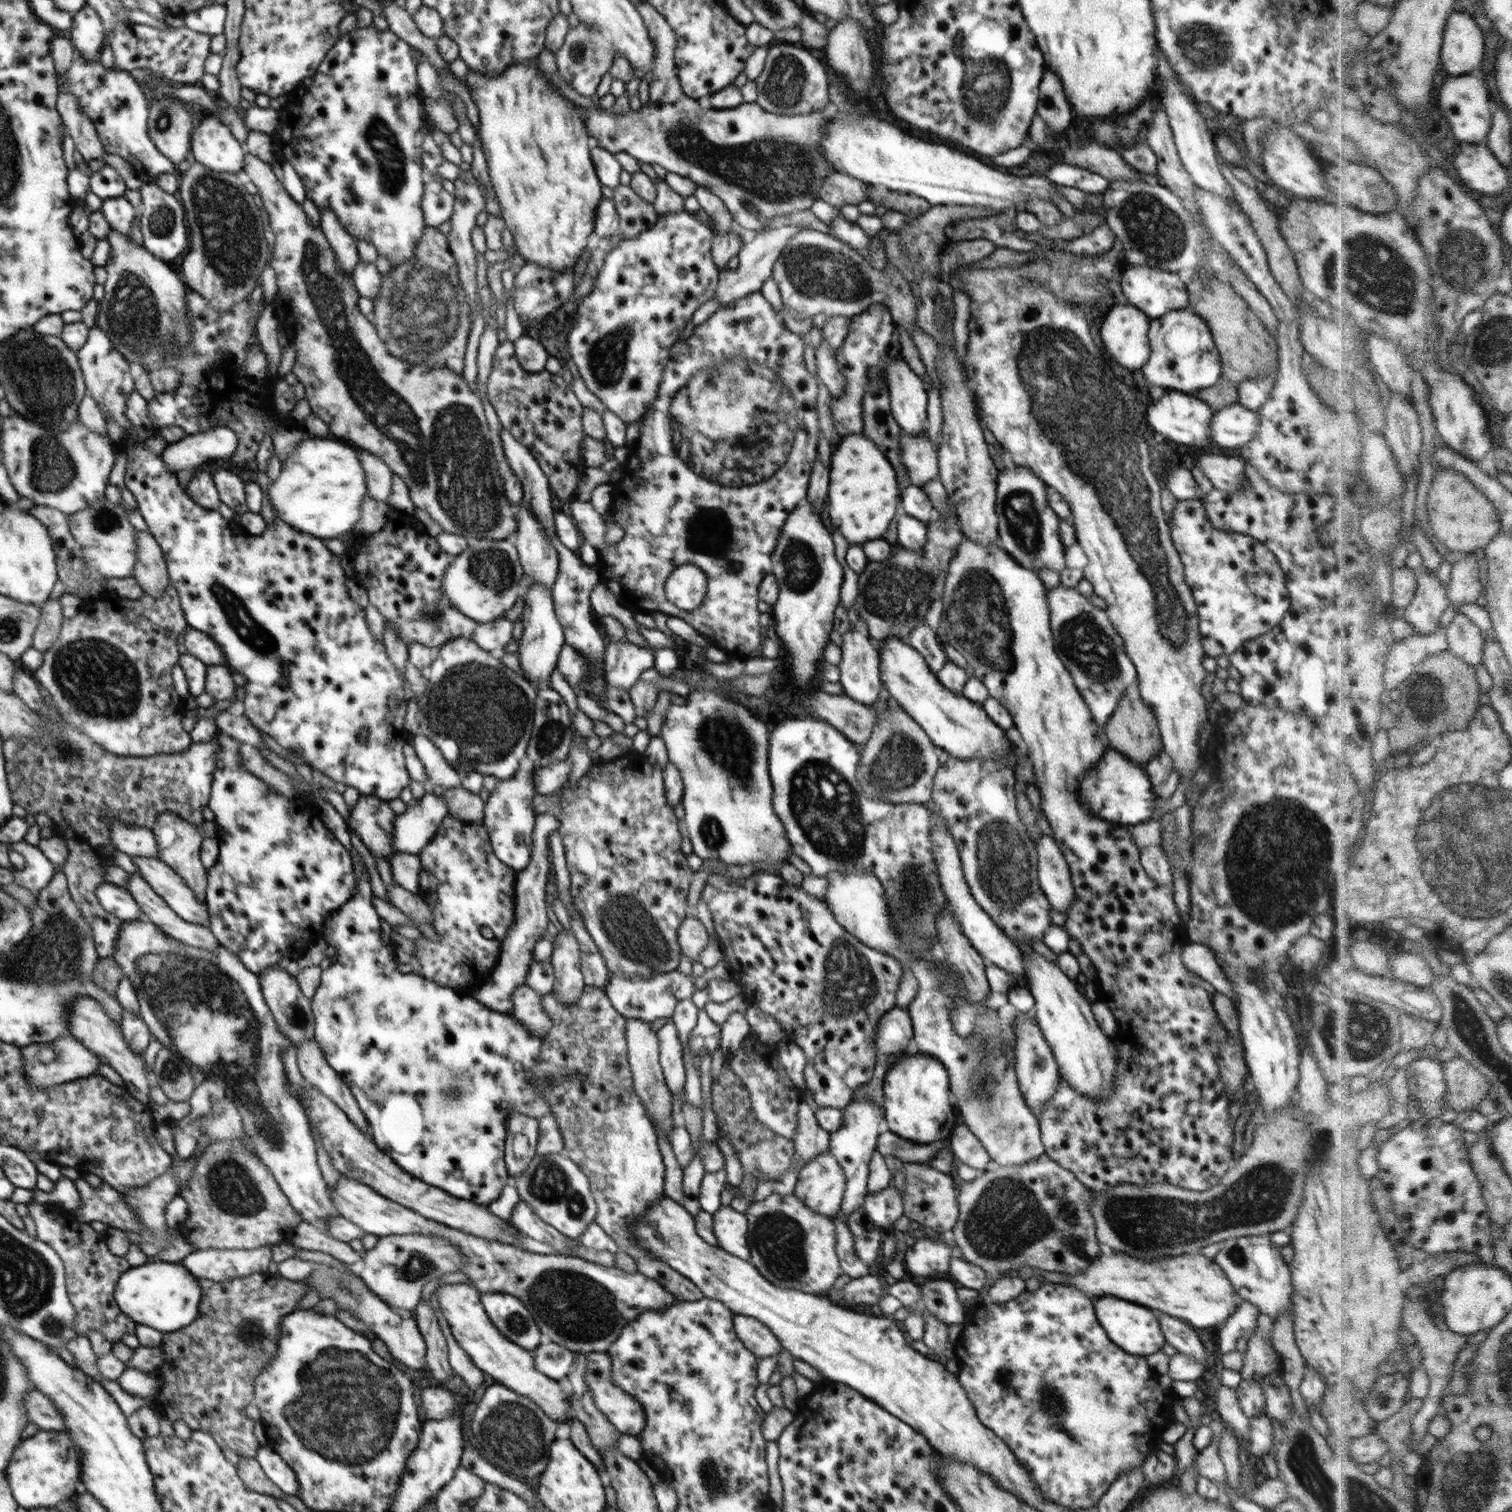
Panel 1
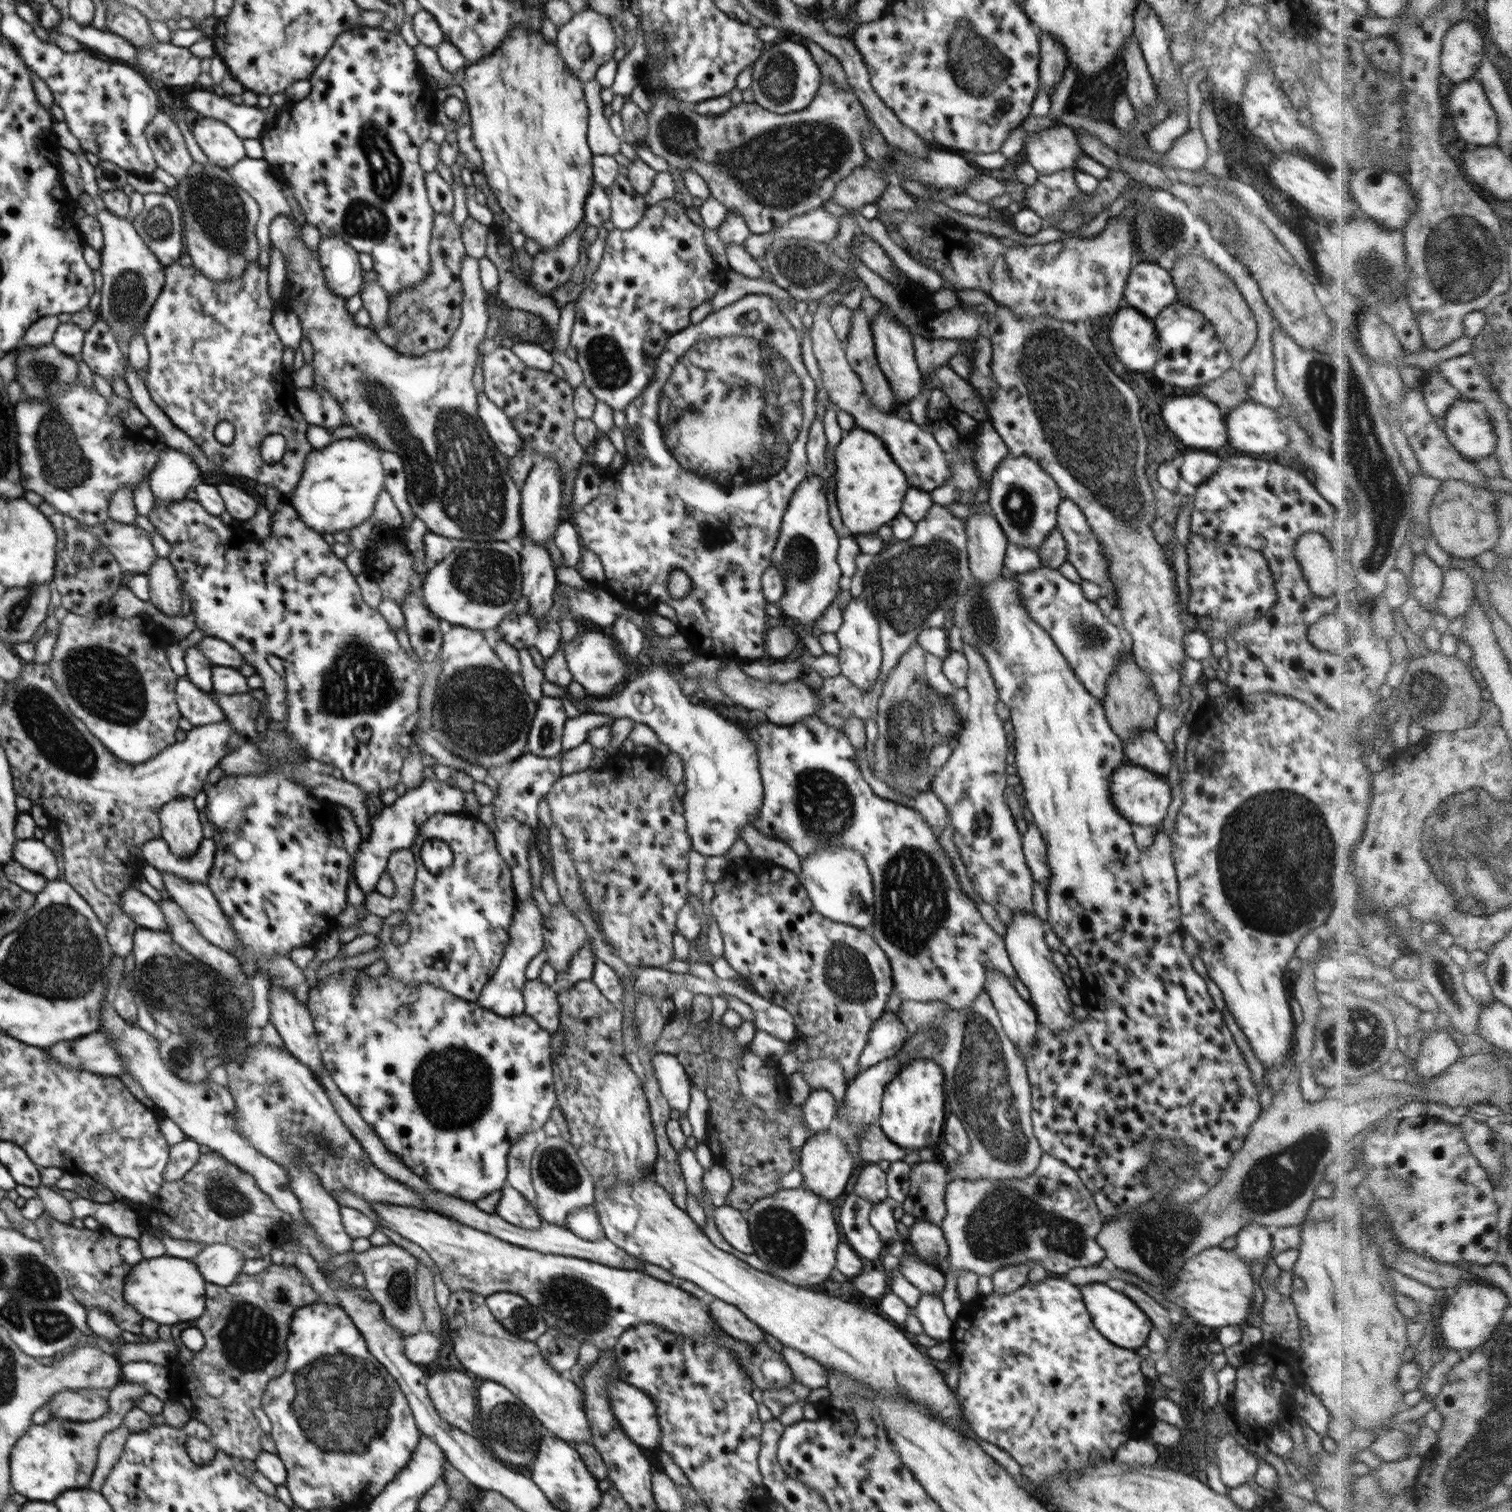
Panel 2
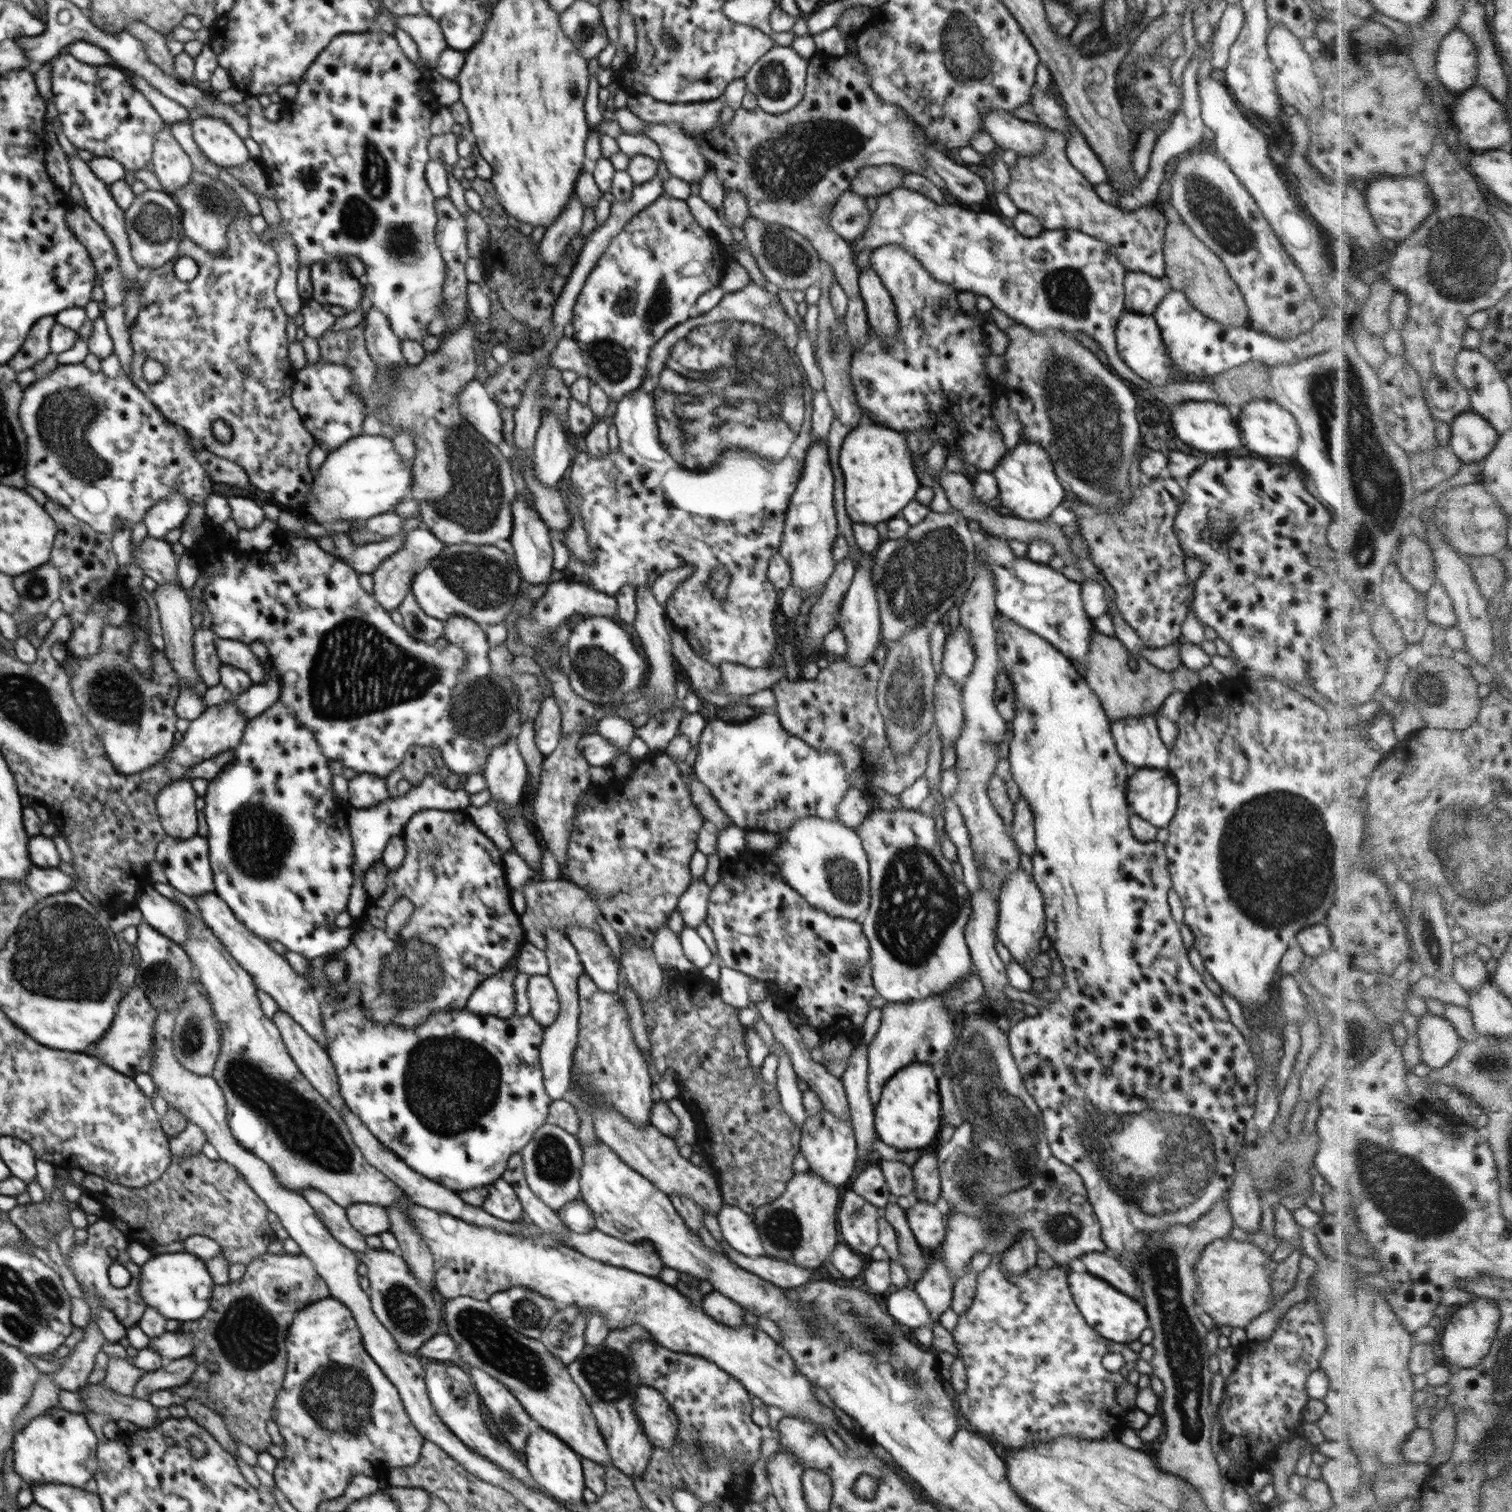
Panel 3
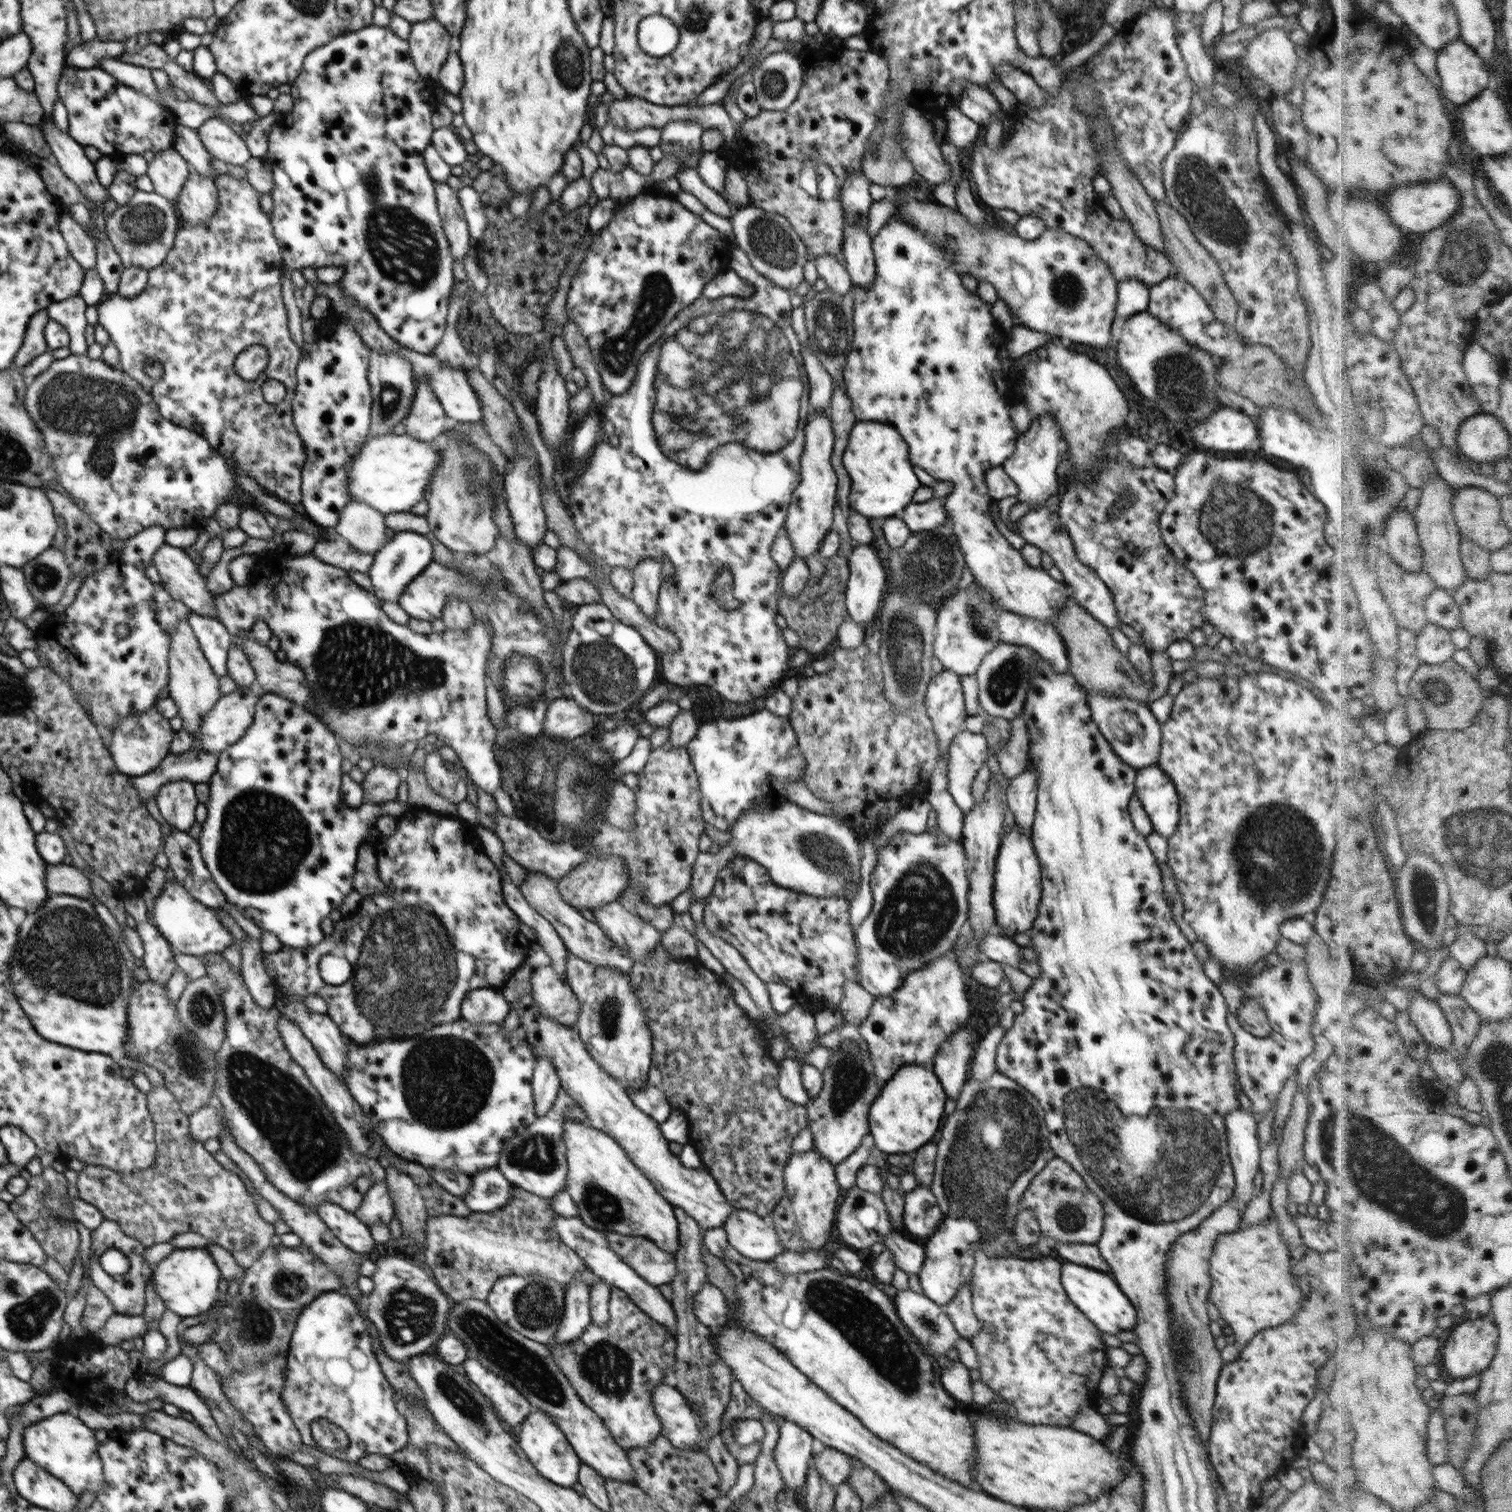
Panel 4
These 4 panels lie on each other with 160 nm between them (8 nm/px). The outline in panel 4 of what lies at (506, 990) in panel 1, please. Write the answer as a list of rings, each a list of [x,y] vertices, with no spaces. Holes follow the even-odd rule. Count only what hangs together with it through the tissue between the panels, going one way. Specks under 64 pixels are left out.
[[[502,987],[477,988],[461,1002],[461,1016],[472,1024],[500,1024],[509,1013],[509,1002]]]

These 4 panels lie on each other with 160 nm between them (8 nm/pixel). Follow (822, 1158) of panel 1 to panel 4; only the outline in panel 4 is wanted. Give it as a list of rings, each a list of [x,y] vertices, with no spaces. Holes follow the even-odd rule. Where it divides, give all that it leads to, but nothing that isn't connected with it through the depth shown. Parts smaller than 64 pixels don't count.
[[[842,1037],[840,1048],[830,1049],[828,1068],[823,1073],[822,1091],[805,1105],[813,1149],[827,1158],[834,1167],[848,1158],[860,1146],[862,1138],[870,1133],[870,1106],[881,1093],[881,1088],[874,1075],[870,1050],[860,1048],[853,1038]]]

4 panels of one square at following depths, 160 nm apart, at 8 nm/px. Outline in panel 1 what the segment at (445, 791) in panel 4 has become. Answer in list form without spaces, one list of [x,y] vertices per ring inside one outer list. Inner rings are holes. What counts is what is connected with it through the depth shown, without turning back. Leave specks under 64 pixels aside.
[[[425,793],[414,804],[408,804],[406,812],[396,815],[392,848],[400,853],[419,855],[448,814],[444,796]]]

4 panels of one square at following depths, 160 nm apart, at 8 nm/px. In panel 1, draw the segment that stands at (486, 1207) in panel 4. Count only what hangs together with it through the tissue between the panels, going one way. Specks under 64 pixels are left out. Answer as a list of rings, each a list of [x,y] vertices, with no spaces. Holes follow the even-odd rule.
[[[520,1200],[513,1210],[511,1220],[519,1232],[528,1235],[534,1240],[550,1244],[552,1248],[556,1249],[558,1255],[575,1254],[579,1241],[569,1239],[560,1231],[557,1231],[553,1226],[546,1224],[536,1216],[532,1209],[523,1201]]]

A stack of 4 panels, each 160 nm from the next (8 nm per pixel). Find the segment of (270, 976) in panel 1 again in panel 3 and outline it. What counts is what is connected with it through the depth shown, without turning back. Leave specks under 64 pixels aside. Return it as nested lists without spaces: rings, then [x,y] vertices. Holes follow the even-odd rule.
[[[278,1011],[274,1014],[272,1020],[278,1027],[280,1038],[290,1054],[293,1062],[298,1066],[298,1069],[302,1072],[302,1075],[312,1084],[312,1087],[318,1091],[323,1098],[339,1113],[342,1110],[348,1110],[346,1102],[342,1099],[340,1085],[338,1085],[338,1077],[336,1077],[336,1070],[332,1065],[332,1060],[328,1057],[325,1048],[319,1046],[316,1040],[312,1039],[312,1036],[308,1036],[308,1033],[300,1024],[298,1024],[287,1012]]]

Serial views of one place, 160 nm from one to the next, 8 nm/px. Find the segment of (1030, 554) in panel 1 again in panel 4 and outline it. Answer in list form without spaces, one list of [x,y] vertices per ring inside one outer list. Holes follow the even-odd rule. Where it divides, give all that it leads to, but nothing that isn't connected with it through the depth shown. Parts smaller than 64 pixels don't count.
[[[1043,414],[1032,421],[1029,429],[1018,436],[1012,456],[1009,456],[1001,467],[1018,487],[1017,500],[1035,504],[1033,508],[1040,508],[1048,504],[1051,496],[1058,493],[1060,483],[1056,468],[1062,459],[1063,447],[1059,426],[1051,414]]]

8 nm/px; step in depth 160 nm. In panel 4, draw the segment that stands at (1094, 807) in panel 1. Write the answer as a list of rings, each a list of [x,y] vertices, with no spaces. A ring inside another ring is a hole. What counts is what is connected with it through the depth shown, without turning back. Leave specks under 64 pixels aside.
[[[1155,765],[1137,769],[1135,795],[1140,799],[1154,830],[1167,839],[1173,836],[1173,832],[1179,825],[1180,813],[1179,796],[1172,779],[1160,767]]]

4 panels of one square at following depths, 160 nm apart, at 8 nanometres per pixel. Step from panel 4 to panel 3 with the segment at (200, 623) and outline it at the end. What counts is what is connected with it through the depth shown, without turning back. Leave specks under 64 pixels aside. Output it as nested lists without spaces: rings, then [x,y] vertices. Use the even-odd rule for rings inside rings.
[[[200,628],[194,634],[195,667],[203,684],[208,688],[220,682],[220,667],[223,665],[216,650],[216,633],[212,628]]]

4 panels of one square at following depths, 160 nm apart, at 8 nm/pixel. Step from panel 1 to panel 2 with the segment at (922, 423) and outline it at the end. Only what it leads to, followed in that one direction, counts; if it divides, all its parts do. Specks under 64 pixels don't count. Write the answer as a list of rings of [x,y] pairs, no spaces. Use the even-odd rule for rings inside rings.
[[[880,313],[871,320],[871,331],[873,332],[879,368],[887,378],[893,394],[901,400],[901,404],[906,404],[904,408],[908,409],[910,401],[923,391],[923,374],[918,370],[913,337],[906,328],[898,325],[888,313]]]

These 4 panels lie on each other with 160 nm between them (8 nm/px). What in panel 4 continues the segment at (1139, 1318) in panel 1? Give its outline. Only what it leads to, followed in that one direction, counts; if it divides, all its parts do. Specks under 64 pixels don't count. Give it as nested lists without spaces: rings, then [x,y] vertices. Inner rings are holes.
[[[1064,1261],[1061,1266],[1061,1283],[1069,1299],[1102,1333],[1117,1335],[1136,1327],[1136,1309],[1110,1273]]]

